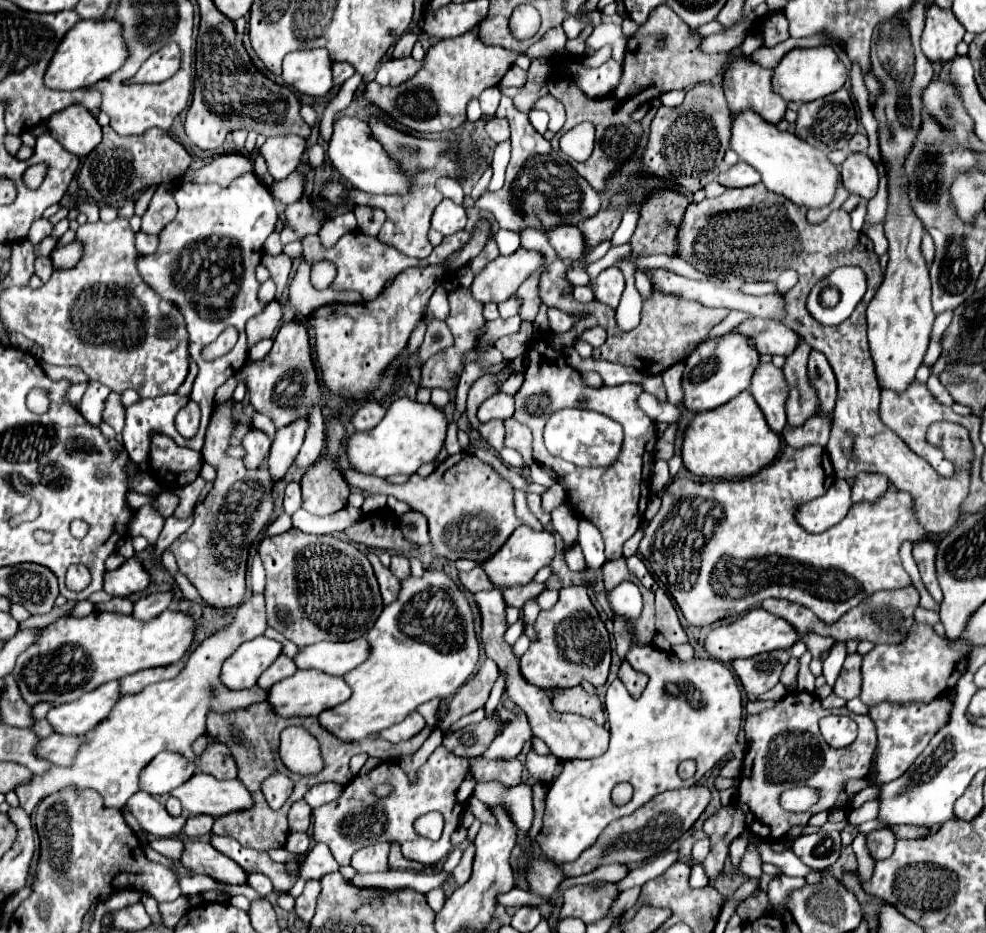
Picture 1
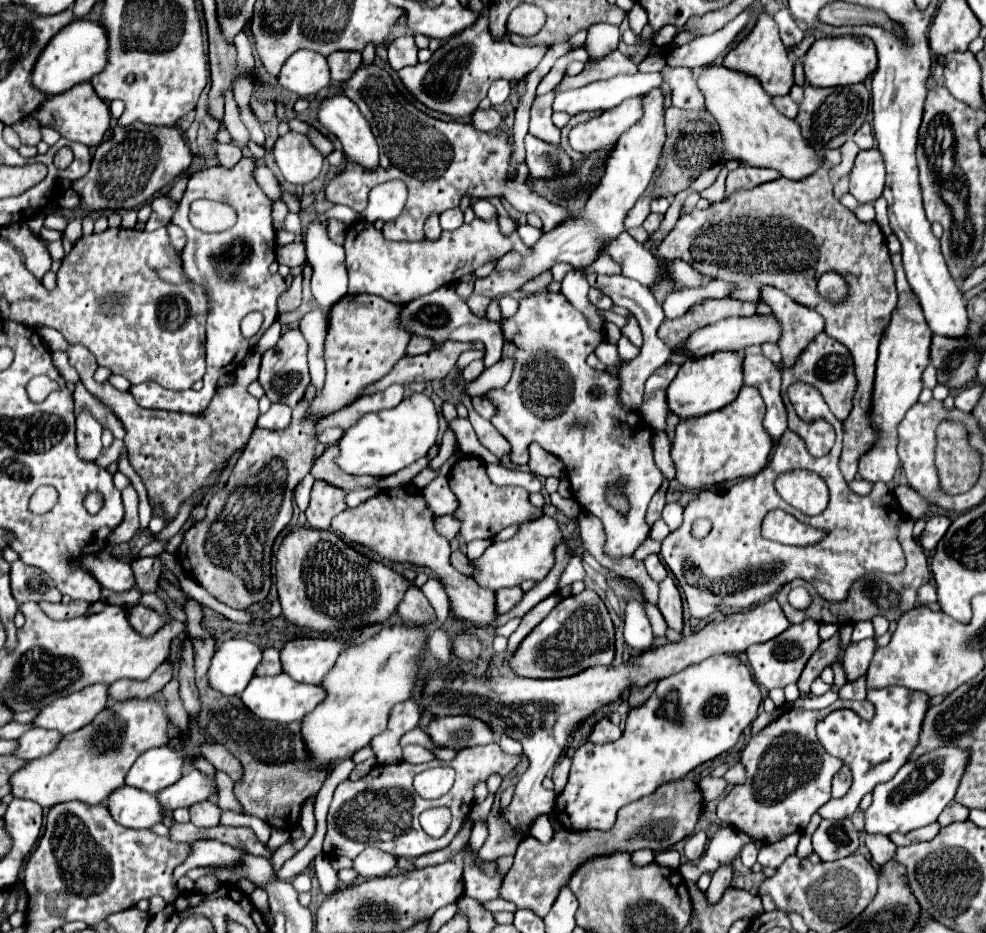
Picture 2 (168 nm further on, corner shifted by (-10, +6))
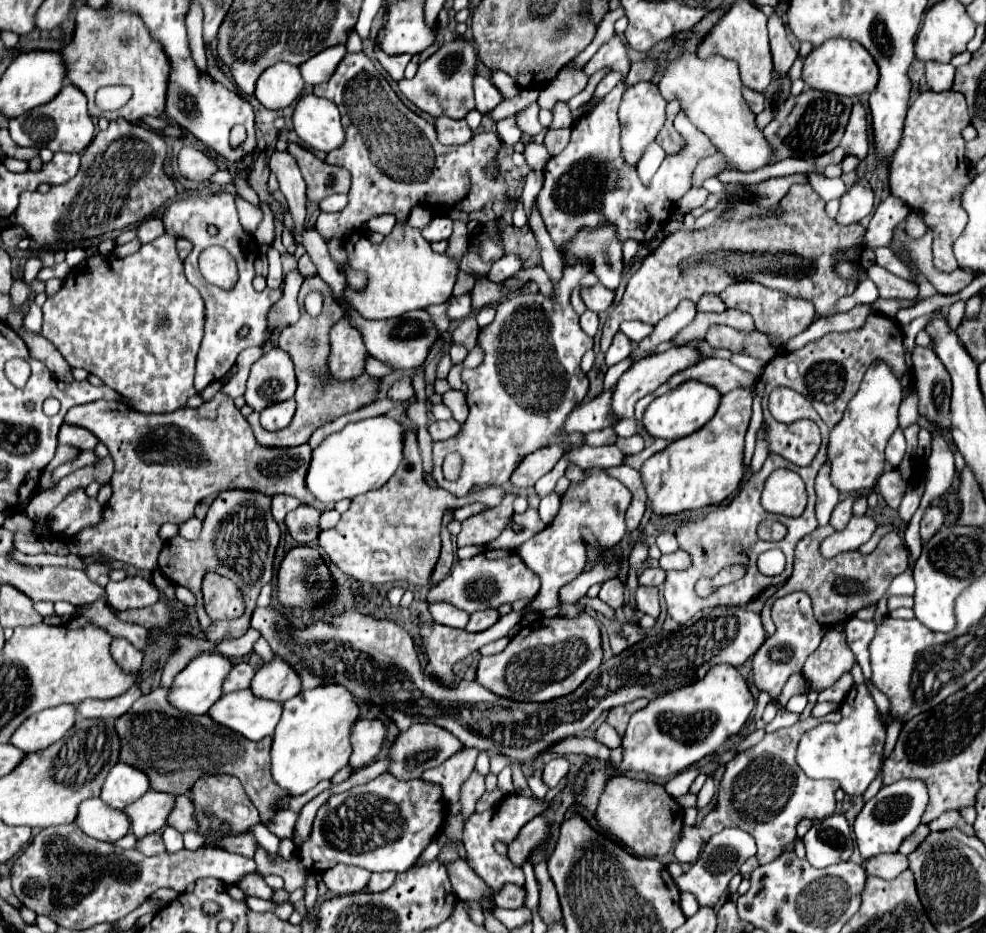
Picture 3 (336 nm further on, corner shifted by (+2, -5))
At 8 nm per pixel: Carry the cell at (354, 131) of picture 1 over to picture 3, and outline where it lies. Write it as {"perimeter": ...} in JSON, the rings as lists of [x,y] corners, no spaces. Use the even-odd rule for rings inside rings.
{"perimeter":[[[303,93],[293,109],[293,129],[305,145],[331,153],[343,139],[343,127],[339,119],[339,109],[335,103],[317,97],[313,93]]]}

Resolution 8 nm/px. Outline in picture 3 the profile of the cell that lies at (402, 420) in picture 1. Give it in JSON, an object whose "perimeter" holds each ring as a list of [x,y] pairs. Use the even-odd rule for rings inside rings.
{"perimeter":[[[379,415],[357,423],[347,423],[341,431],[323,439],[311,453],[311,465],[305,475],[307,491],[323,505],[335,505],[361,493],[379,489],[397,471],[403,459],[403,427],[391,417]]]}

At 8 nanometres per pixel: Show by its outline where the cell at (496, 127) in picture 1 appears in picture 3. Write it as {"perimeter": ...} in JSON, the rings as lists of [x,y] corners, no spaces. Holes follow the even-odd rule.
{"perimeter":[[[437,117],[433,123],[435,131],[437,131],[437,139],[443,145],[455,145],[455,143],[467,143],[467,139],[471,139],[473,131],[469,129],[467,121],[455,121],[449,117]]]}

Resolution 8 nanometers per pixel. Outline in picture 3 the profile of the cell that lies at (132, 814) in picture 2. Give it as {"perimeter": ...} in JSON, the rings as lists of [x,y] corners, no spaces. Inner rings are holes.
{"perimeter":[[[99,797],[79,805],[75,825],[97,841],[115,841],[129,833],[129,819],[123,811],[107,807]]]}

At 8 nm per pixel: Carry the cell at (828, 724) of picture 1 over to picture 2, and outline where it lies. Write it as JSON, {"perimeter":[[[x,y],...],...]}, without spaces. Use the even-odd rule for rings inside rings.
{"perimeter":[[[887,686],[881,690],[869,690],[867,700],[875,706],[875,718],[865,722],[849,708],[833,710],[825,720],[817,724],[817,736],[823,748],[847,764],[853,772],[853,786],[839,800],[829,800],[819,808],[819,814],[829,820],[845,820],[857,810],[861,798],[869,794],[877,784],[889,782],[897,770],[909,762],[915,746],[919,744],[919,734],[927,710],[931,708],[931,698],[925,692],[909,690],[903,686]]]}

